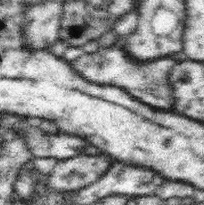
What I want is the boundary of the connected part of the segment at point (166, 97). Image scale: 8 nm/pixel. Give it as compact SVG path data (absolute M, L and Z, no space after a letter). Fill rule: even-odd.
M100 47L94 54L84 54L70 63L74 71L89 82L124 88L126 93L138 99L138 101L142 101L144 104L148 104L156 109L166 109L166 111L175 112L175 106L173 106L175 98L171 95L170 72L176 66L177 61L172 57L138 62L131 58L131 56L128 56L124 48Z

